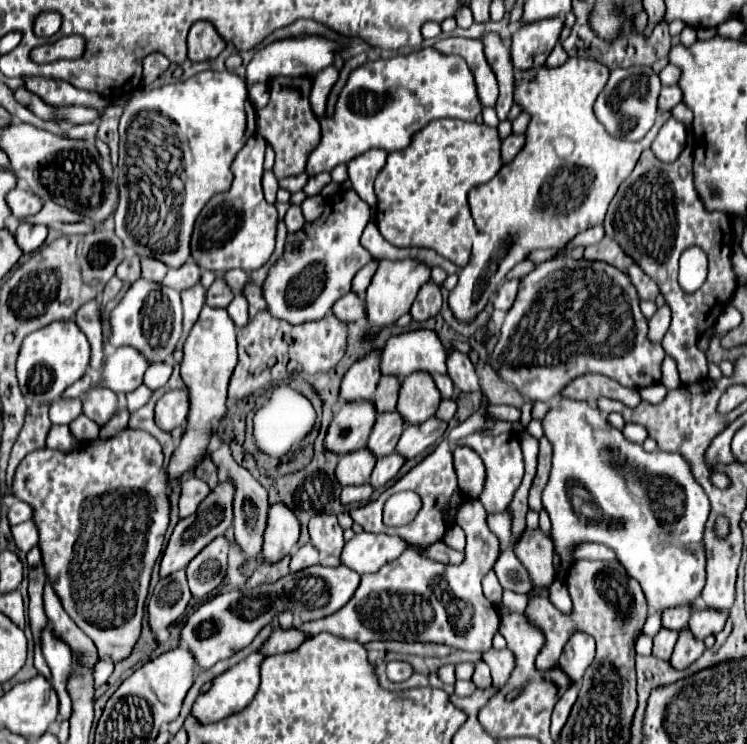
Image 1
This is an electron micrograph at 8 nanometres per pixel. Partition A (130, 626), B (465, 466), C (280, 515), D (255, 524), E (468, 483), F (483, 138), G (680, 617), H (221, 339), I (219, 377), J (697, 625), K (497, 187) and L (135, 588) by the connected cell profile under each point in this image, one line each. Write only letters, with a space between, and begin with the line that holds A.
A L
B E
C
D
F
G
H I
J
K

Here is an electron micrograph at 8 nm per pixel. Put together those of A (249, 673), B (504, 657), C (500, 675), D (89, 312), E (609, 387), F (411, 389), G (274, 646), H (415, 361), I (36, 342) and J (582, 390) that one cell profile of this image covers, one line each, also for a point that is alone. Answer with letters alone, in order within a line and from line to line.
A
B C
D
E J
F
G
H
I

